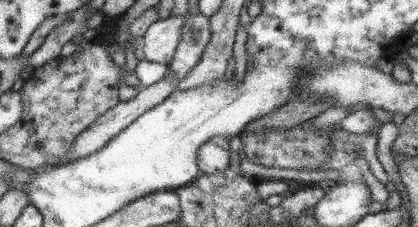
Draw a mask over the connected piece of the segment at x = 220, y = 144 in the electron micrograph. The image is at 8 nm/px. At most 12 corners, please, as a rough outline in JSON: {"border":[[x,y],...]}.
{"border":[[227,138],[207,140],[196,151],[200,175],[228,169]]}

